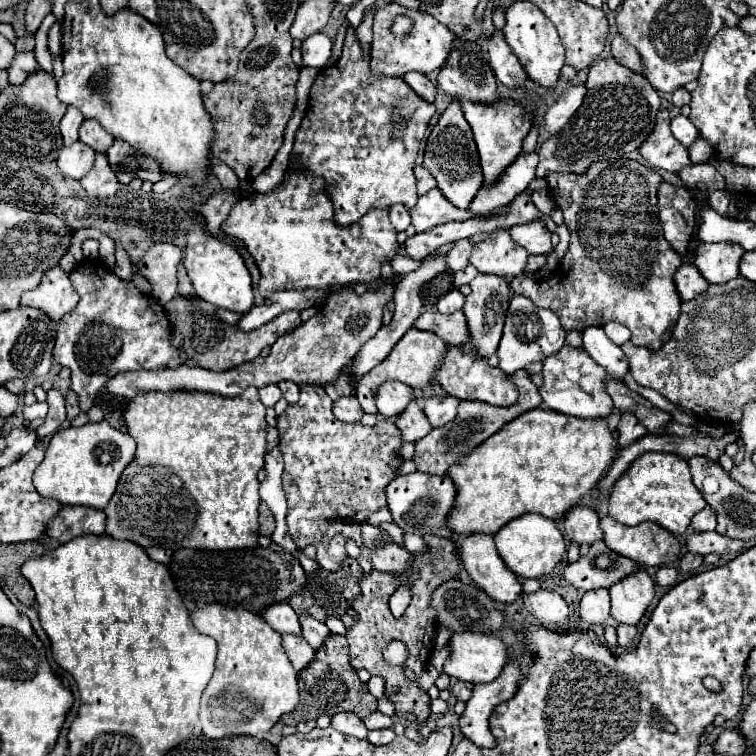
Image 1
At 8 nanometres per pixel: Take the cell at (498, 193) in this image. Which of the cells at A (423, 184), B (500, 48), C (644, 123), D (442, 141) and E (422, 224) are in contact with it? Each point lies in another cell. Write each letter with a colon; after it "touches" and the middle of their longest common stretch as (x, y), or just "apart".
A: apart
B: apart
C: touches (536, 164)
D: touches (474, 196)
E: touches (472, 213)

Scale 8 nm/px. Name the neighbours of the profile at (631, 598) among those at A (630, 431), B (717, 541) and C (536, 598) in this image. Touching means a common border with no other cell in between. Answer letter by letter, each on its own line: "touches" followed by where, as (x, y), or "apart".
A: apart
B: apart
C: apart

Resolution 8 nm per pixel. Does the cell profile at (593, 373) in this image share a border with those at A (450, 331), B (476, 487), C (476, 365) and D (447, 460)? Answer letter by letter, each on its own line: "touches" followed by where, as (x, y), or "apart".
A: apart
B: touches (572, 416)
C: apart
D: touches (540, 397)

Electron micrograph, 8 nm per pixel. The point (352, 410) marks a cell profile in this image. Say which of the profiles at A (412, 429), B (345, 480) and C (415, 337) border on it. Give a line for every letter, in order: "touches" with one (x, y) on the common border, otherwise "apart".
A: apart
B: touches (340, 419)
C: touches (358, 404)

